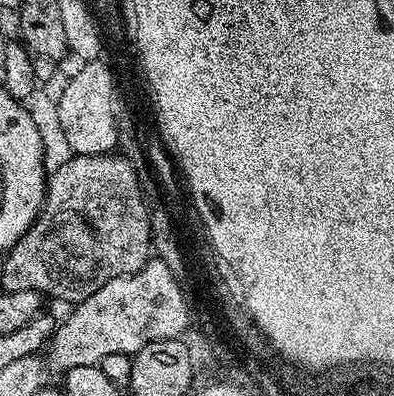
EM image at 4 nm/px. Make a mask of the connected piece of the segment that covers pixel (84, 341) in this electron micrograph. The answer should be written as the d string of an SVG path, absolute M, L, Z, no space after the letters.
M149 260L138 272L102 284L94 296L75 303L69 309L72 311L68 319L57 325L46 350L47 369L66 372L70 368L99 366L105 356L131 356L154 340L179 338L188 327L184 301L180 298L182 291L176 274L159 260Z

